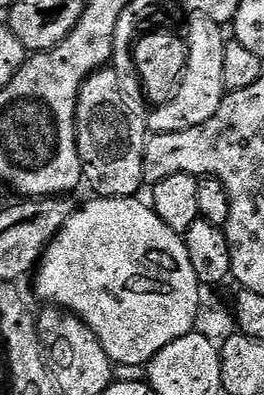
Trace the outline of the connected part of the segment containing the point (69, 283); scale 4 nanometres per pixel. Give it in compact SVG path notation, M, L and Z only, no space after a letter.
M94 197L91 203L81 204L46 248L33 276L35 293L47 299L47 304L73 311L88 324L111 363L119 368L149 364L160 349L191 334L198 311L200 284L188 261L183 236L164 225L153 206L145 207L140 200Z

